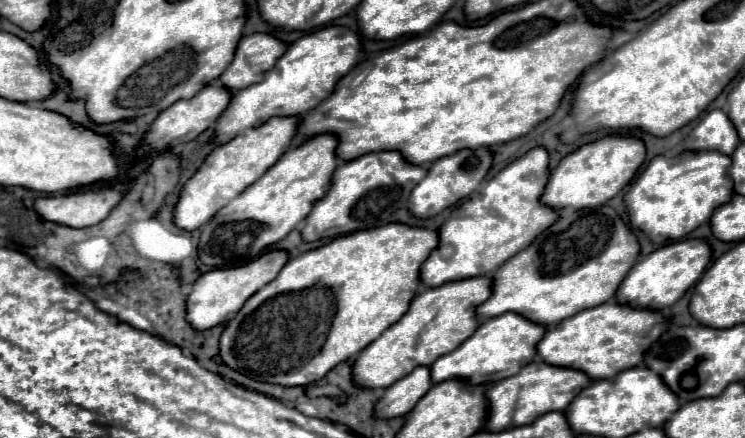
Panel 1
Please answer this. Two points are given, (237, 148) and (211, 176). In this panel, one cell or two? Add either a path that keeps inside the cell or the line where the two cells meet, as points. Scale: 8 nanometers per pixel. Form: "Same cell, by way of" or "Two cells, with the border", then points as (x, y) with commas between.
Same cell, by way of (232, 176)

